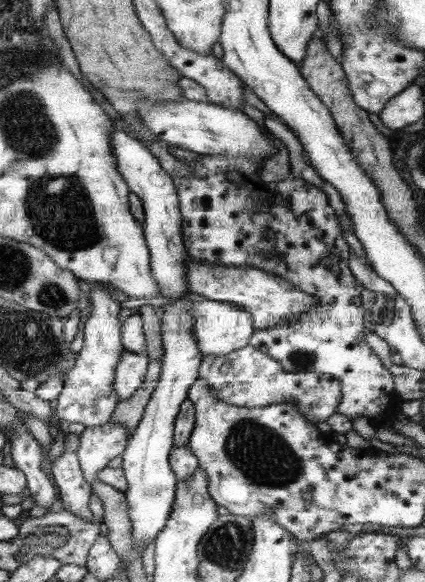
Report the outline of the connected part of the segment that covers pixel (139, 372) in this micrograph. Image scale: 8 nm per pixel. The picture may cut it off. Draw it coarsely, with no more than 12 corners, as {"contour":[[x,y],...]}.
{"contour":[[123,348],[115,376],[121,399],[143,384],[149,359]]}

